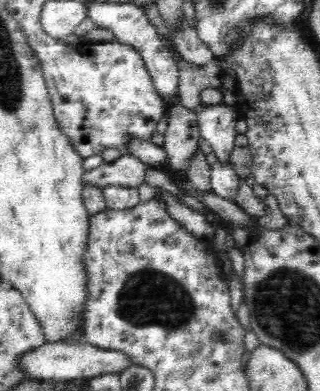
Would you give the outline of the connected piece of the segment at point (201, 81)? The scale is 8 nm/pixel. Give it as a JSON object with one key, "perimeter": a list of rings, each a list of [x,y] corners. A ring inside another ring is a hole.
{"perimeter":[[[175,54],[175,60],[179,68],[178,94],[181,96],[181,106],[191,112],[196,112],[195,108],[200,103],[200,92],[204,88],[217,88],[224,93],[223,105],[235,105],[236,93],[222,88],[223,73],[220,71],[220,60],[213,60],[208,64],[196,67],[186,63],[180,56]]]}

